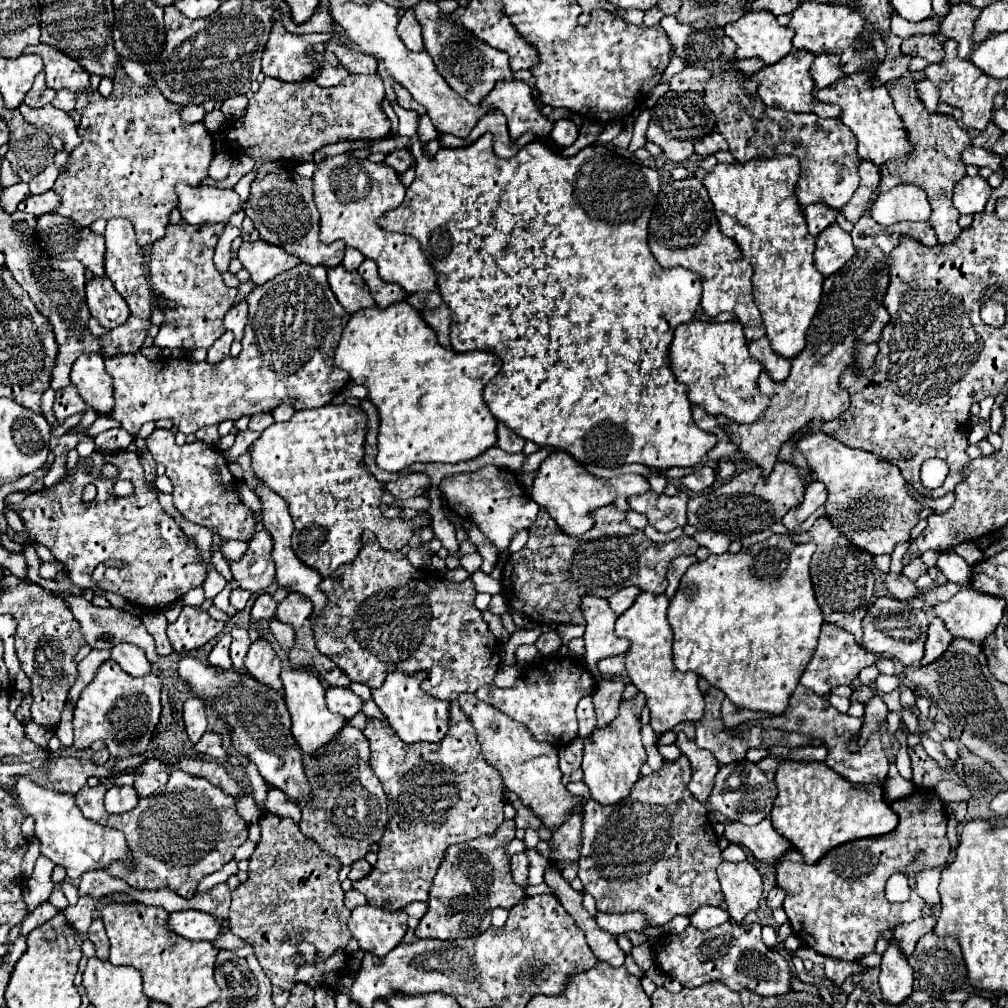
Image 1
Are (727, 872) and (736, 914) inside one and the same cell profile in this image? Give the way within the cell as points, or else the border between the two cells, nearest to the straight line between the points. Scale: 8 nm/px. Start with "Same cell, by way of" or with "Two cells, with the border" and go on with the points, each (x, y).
Same cell, by way of (738, 893)

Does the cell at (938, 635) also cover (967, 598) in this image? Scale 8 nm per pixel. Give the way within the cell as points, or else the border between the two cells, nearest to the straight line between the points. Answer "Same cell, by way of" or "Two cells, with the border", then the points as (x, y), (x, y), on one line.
Two cells, with the border (937, 616), (944, 622), (946, 629), (948, 629), (948, 631), (950, 631), (950, 633), (956, 639)

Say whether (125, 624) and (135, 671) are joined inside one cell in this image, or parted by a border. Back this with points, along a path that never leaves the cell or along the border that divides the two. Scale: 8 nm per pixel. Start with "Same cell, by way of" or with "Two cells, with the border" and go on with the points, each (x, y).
Two cells, with the border (111, 649), (112, 647), (118, 645), (118, 643), (131, 643), (132, 645), (141, 647), (145, 651), (146, 657), (148, 658), (148, 661), (151, 664)

